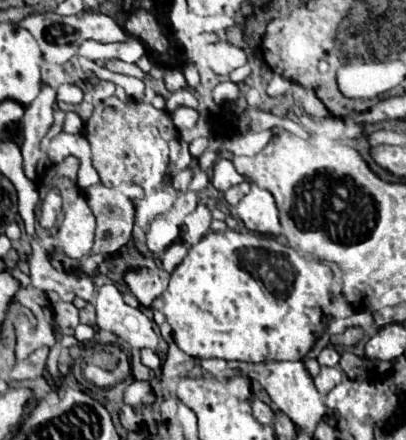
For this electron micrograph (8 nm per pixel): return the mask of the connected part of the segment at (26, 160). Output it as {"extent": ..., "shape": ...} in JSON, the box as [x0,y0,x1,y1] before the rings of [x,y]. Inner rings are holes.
{"extent":[21,84,57,182],"shape":[[[43,84],[39,96],[31,102],[31,106],[25,110],[23,116],[23,132],[25,132],[25,142],[21,146],[23,170],[25,176],[33,182],[37,182],[37,160],[41,156],[39,142],[53,124],[55,100],[57,100],[55,90],[49,84]]]}

